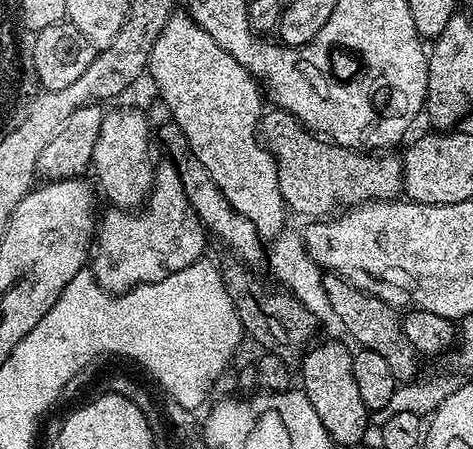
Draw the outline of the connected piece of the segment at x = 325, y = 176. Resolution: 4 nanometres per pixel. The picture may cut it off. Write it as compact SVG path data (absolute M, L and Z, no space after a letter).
M273 106L270 109L270 112L268 109L261 113L259 135L269 153L273 155L273 160L277 163L279 190L285 199L286 209L293 211L294 208L299 215L309 216L305 218L325 218L342 206L356 206L367 200L396 200L402 195L403 166L400 155L381 154L378 155L381 157L376 160L373 157L376 155L344 148L310 132L305 125L297 121L296 116L284 112L281 108Z

